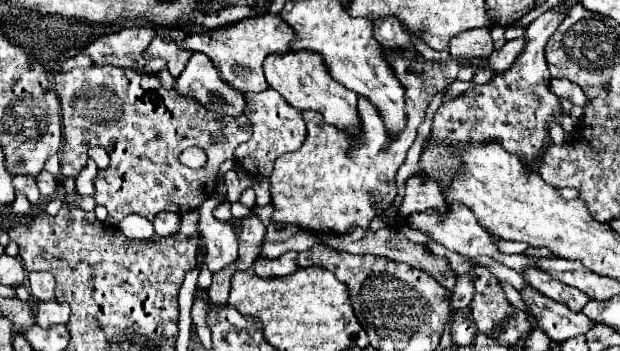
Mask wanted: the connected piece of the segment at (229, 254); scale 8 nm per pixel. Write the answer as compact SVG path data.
M210 213L206 217L204 215L200 217L198 229L200 229L202 241L208 247L208 261L206 261L206 265L208 265L208 269L212 273L216 273L222 267L226 267L226 265L236 261L236 255L238 255L238 237L234 233L232 223L218 221Z

